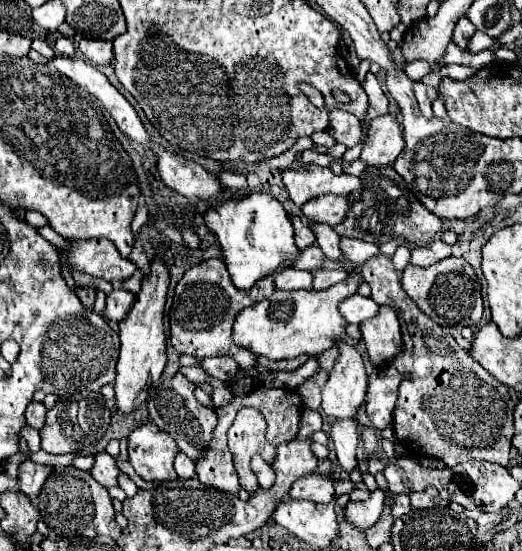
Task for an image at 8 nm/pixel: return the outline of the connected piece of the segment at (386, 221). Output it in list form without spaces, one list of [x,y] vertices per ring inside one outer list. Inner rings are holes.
[[[367,166],[367,170],[361,176],[361,182],[363,182],[361,202],[355,202],[345,222],[335,228],[339,236],[361,238],[377,244],[385,244],[397,236],[403,236],[411,242],[411,246],[425,246],[431,238],[443,232],[443,218],[437,218],[437,214],[425,210],[425,206],[417,202],[415,194],[403,190],[405,182],[403,178],[397,176],[397,172],[391,166],[387,166],[385,170]],[[397,194],[401,196],[397,198]]]

